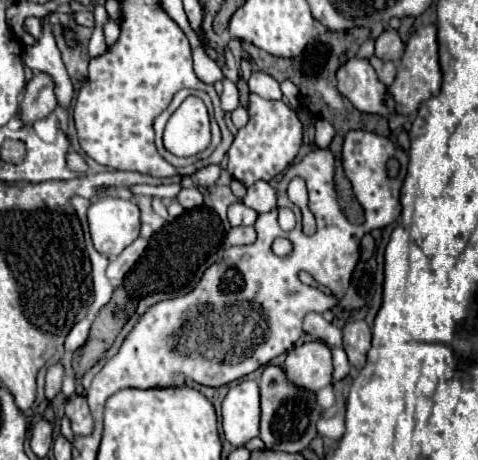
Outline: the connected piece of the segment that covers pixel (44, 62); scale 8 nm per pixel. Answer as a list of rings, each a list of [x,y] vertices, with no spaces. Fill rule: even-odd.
[[[43,26],[43,36],[39,38],[37,46],[29,46],[23,52],[23,62],[33,72],[43,72],[51,76],[55,84],[55,96],[57,104],[63,108],[71,106],[73,100],[73,84],[65,70],[65,64],[61,60],[61,52],[57,48],[57,42],[53,38],[53,32],[49,26]]]

